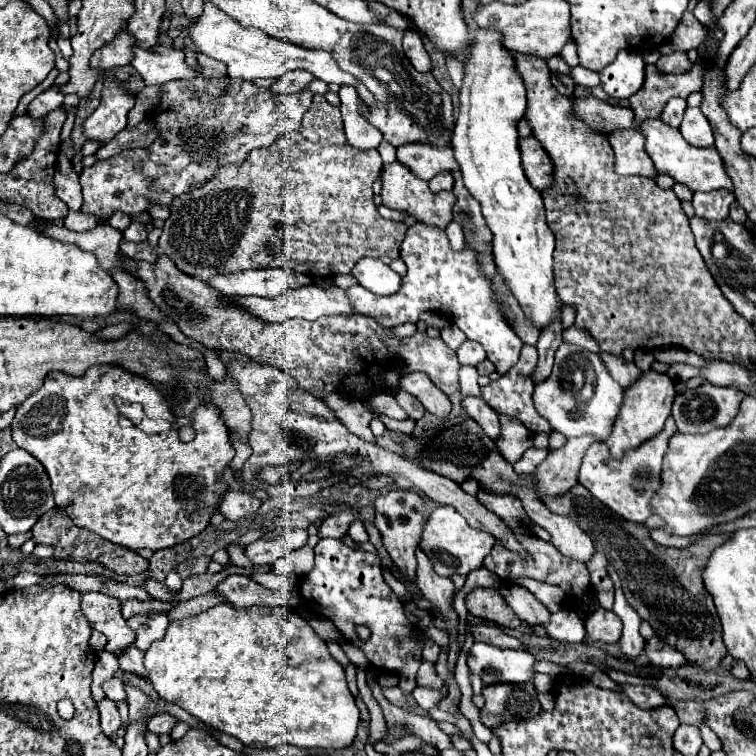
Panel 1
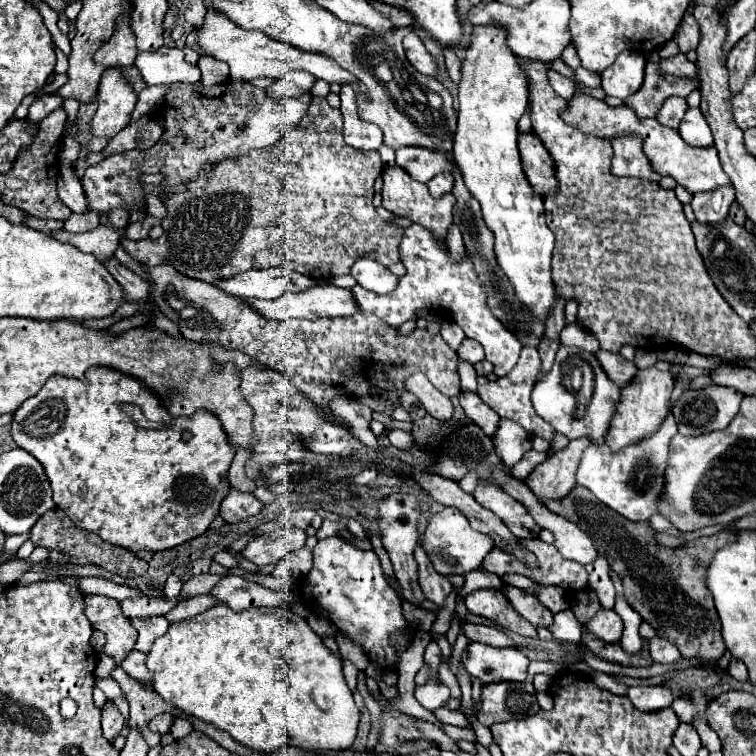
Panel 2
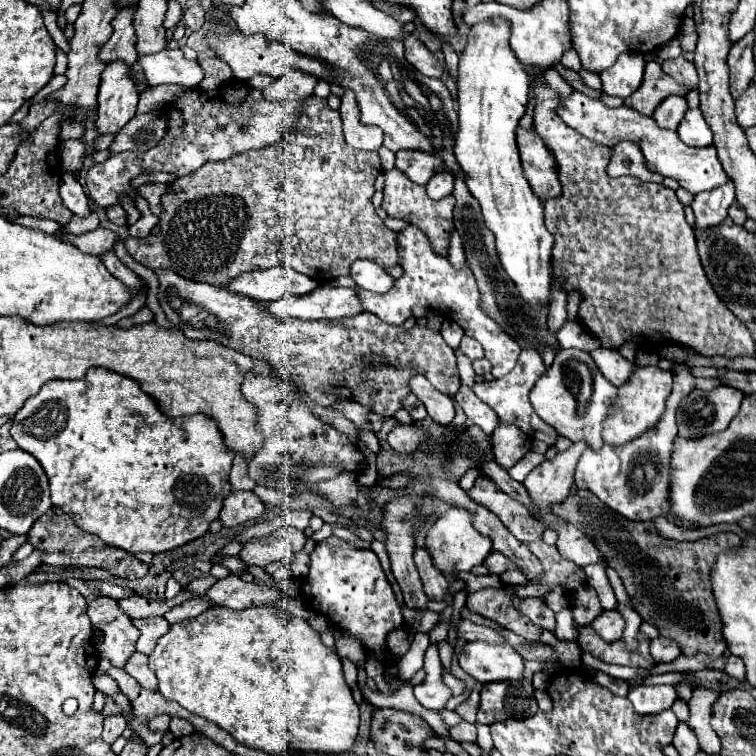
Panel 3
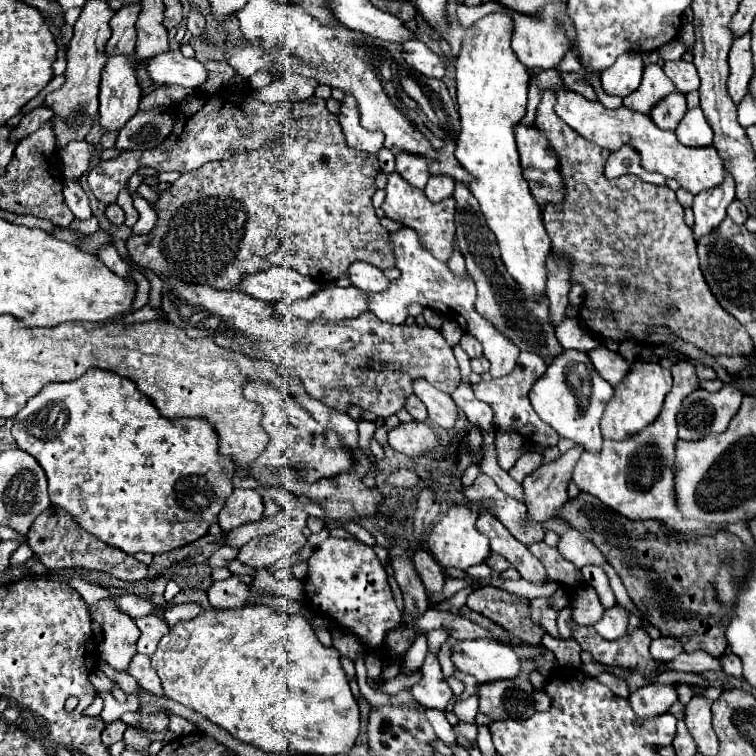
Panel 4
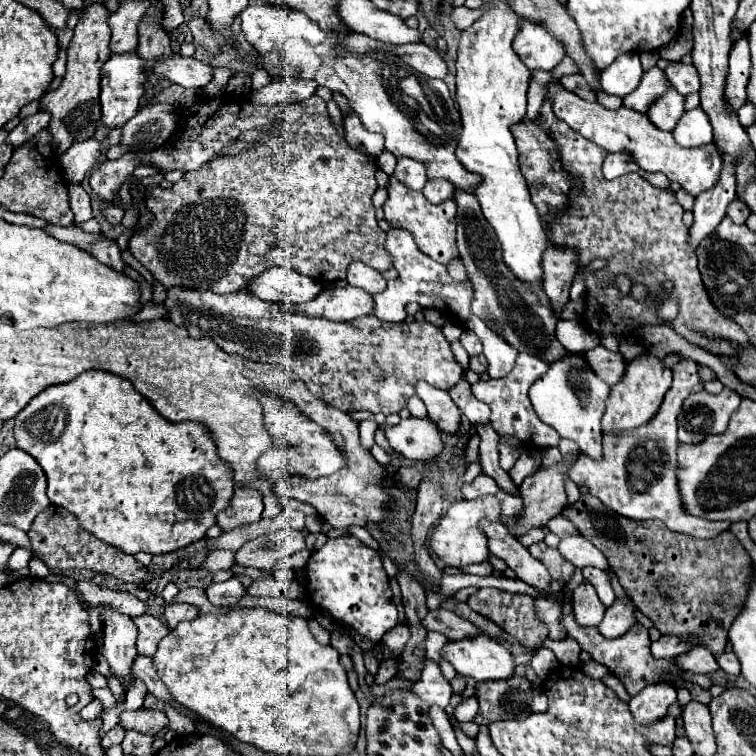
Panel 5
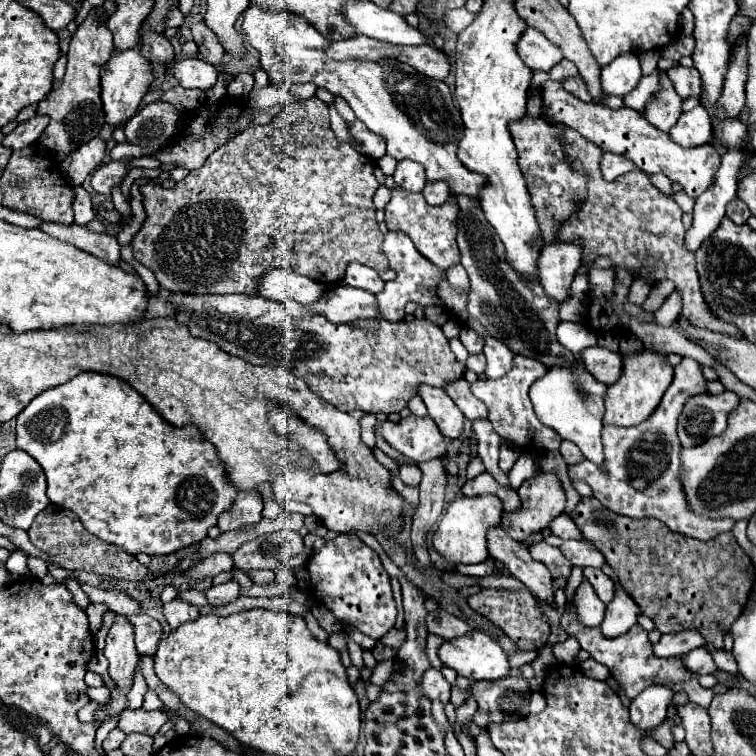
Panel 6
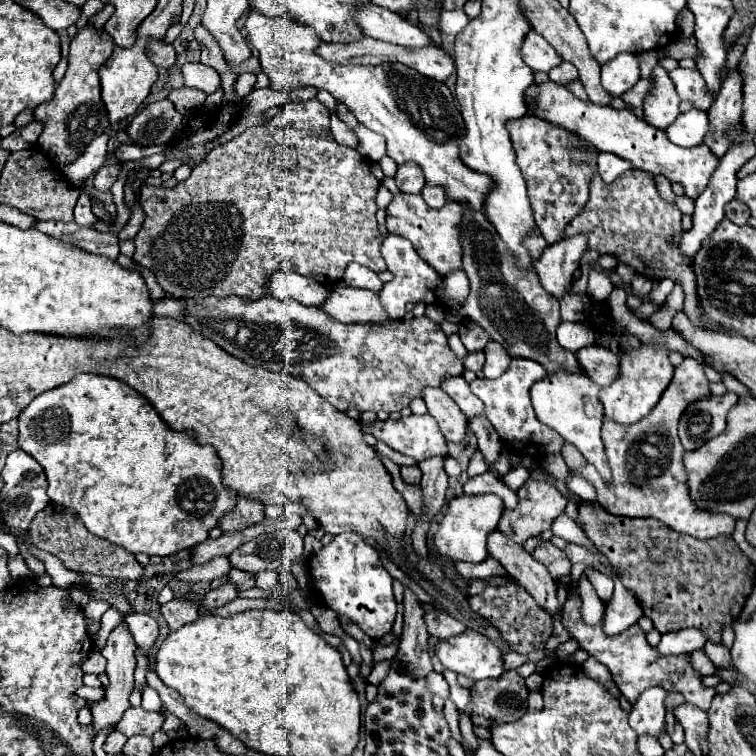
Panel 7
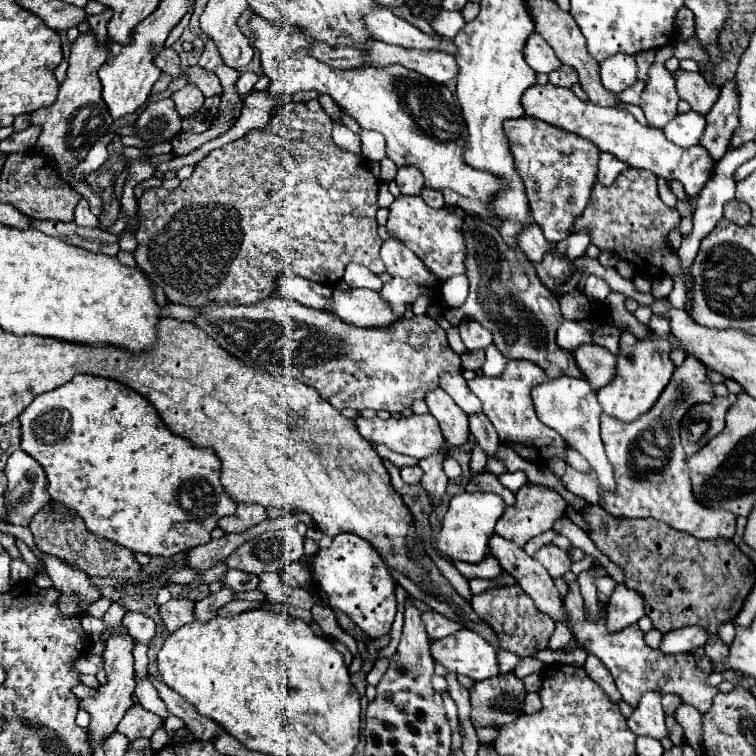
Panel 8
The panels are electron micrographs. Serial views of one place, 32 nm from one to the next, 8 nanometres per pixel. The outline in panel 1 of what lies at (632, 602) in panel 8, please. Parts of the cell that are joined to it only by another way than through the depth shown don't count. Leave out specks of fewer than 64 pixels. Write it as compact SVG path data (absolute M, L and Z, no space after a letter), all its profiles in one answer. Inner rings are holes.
M598 608L592 616L588 616L584 626L590 640L600 640L606 644L618 642L622 634L620 618L612 610L604 610L604 608Z

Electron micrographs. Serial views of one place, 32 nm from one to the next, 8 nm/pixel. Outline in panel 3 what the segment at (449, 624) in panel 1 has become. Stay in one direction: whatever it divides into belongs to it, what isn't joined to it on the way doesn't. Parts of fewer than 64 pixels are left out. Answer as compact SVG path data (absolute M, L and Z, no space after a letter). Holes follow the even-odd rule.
M414 550L414 562L416 562L416 568L420 572L426 596L430 600L436 600L436 602L444 600L446 588L448 588L448 580L440 570L436 570L430 554L426 550Z

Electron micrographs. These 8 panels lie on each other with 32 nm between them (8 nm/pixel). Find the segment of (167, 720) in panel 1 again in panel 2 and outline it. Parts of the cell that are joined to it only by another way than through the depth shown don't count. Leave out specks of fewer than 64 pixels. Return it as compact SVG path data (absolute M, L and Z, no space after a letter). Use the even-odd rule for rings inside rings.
M162 713L160 715L155 716L148 723L148 727L152 728L153 732L166 734L170 732L170 726L172 726L172 720L174 720L174 716L170 713Z

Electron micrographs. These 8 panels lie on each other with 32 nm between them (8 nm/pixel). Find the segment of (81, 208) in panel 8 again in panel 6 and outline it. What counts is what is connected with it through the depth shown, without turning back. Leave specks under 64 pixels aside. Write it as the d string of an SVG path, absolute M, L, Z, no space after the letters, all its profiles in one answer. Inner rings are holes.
M76 186L74 192L76 192L76 200L74 200L74 222L84 226L84 224L88 224L88 222L92 222L96 218L94 216L94 210L92 210L90 194L82 186Z

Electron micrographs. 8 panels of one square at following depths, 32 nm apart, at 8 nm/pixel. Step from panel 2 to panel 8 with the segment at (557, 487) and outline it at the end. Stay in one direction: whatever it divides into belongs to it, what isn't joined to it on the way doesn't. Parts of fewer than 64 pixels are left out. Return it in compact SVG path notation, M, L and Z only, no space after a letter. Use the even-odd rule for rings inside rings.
M528 482L528 484L524 484L516 492L516 504L510 506L510 508L506 508L506 512L502 514L502 518L496 522L494 534L500 534L502 538L508 538L514 544L518 544L520 548L524 548L524 544L530 538L534 538L534 536L538 536L538 534L542 534L546 530L552 530L554 522L564 512L566 512L566 502L564 502L564 498L558 492L554 492L548 486L540 486L540 484L530 484Z

